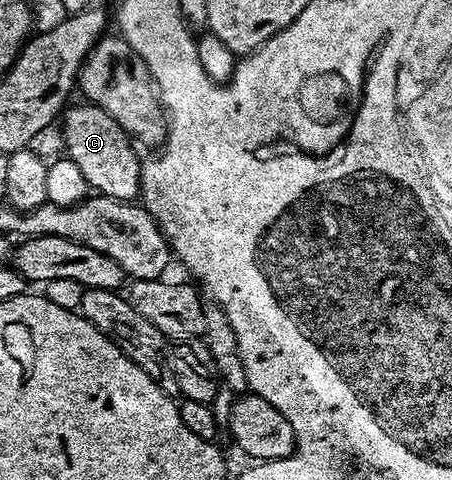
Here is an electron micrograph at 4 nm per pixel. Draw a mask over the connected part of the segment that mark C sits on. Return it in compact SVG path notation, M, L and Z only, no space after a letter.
M90 104L82 105L68 105L61 118L61 126L63 122L63 142L67 145L66 157L71 158L73 164L77 164L77 168L81 168L81 173L85 175L88 187L92 191L98 192L102 197L115 198L119 202L130 202L138 199L140 197L139 181L143 168L141 158L135 155L135 150L137 151L136 143L123 131L121 124L117 124L117 120L113 120L113 116L109 116L109 112L101 112L101 108Z

